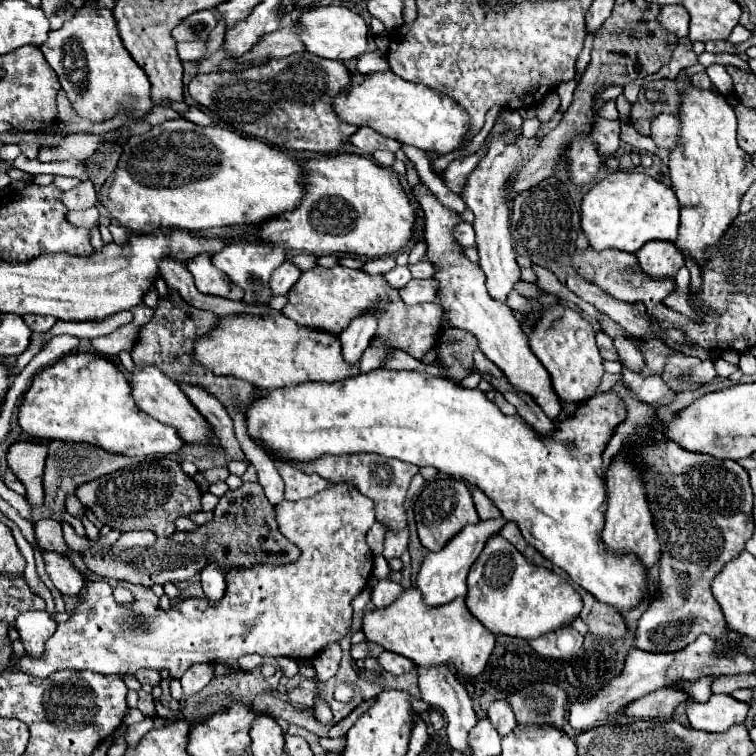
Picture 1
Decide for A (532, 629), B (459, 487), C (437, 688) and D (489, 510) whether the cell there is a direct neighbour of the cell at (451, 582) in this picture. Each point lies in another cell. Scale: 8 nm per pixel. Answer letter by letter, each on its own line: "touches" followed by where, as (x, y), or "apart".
A: touches (476, 560)
B: touches (453, 537)
C: apart
D: touches (489, 519)

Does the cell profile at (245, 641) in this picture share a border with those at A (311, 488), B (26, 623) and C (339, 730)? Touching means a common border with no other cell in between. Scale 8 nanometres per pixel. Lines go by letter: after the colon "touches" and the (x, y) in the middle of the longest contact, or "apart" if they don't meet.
A: touches (308, 496)
B: touches (44, 646)
C: apart

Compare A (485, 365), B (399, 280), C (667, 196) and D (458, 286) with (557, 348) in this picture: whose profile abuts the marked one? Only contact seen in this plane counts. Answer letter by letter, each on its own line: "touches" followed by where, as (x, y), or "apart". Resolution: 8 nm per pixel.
A: apart
B: apart
C: apart
D: touches (543, 368)

